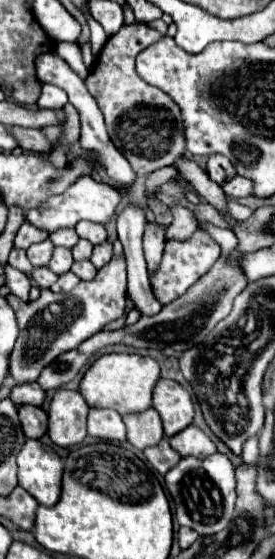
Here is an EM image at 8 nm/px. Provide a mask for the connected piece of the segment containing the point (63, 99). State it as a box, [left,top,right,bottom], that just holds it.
[37,83,67,109]

